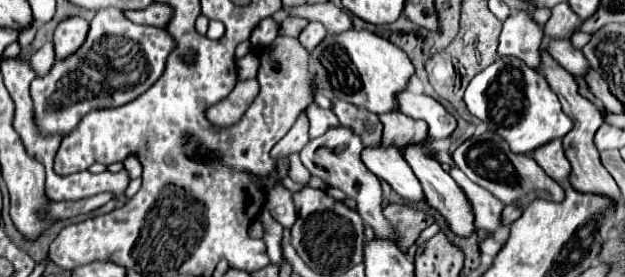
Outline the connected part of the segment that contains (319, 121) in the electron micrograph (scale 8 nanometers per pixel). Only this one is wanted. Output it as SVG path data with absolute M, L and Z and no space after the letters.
M311 103L307 107L307 117L311 121L311 137L321 137L325 131L329 131L329 127L339 127L339 119L335 117L333 111L323 111L319 109L315 103Z

